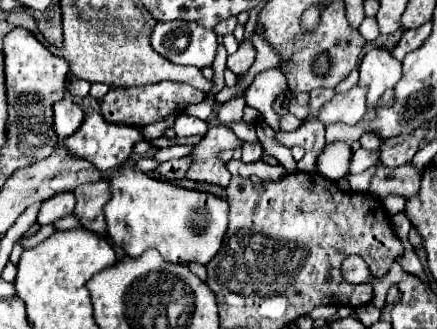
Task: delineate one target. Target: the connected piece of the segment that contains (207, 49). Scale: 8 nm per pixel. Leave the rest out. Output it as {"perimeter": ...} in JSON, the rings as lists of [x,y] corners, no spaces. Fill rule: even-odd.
{"perimeter":[[[169,20],[155,26],[151,34],[151,46],[173,64],[205,68],[213,64],[217,36],[213,30],[207,30],[201,24]]]}

